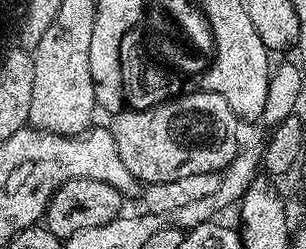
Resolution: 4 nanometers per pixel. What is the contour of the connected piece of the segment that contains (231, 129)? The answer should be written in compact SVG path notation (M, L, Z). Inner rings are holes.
M185 91L150 109L121 110L111 120L114 146L118 146L126 170L144 186L174 182L174 178L186 178L186 174L223 173L242 148L241 121L230 110L230 102L213 92Z

